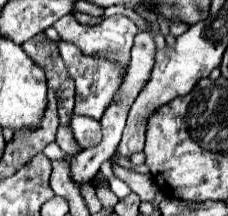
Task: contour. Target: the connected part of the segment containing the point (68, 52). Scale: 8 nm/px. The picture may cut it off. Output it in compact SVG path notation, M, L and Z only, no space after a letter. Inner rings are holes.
M64 40L58 42L58 50L60 50L60 56L64 58L64 64L66 64L66 70L68 70L70 78L76 82L76 106L74 106L74 114L92 116L92 118L100 120L106 104L112 100L114 92L118 90L118 84L122 82L118 66L114 66L108 60L102 60L102 58L84 56L74 44L64 42Z

